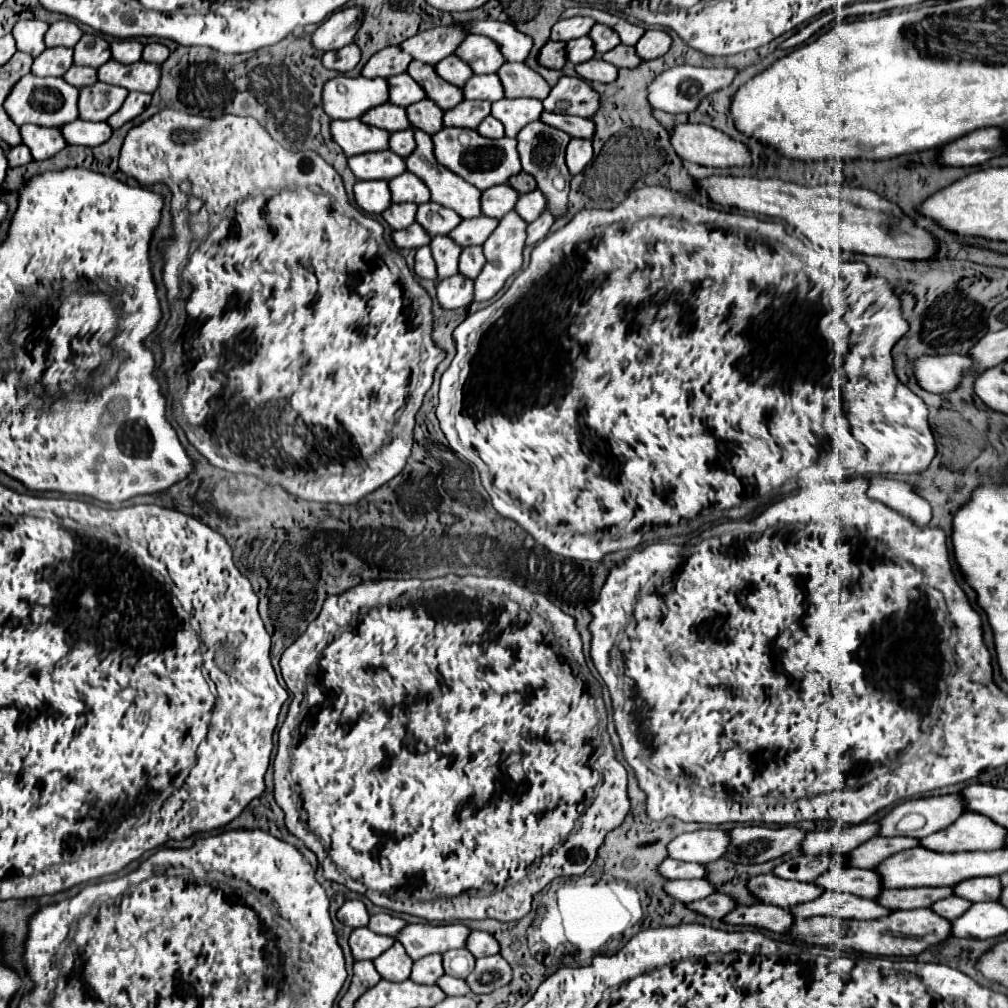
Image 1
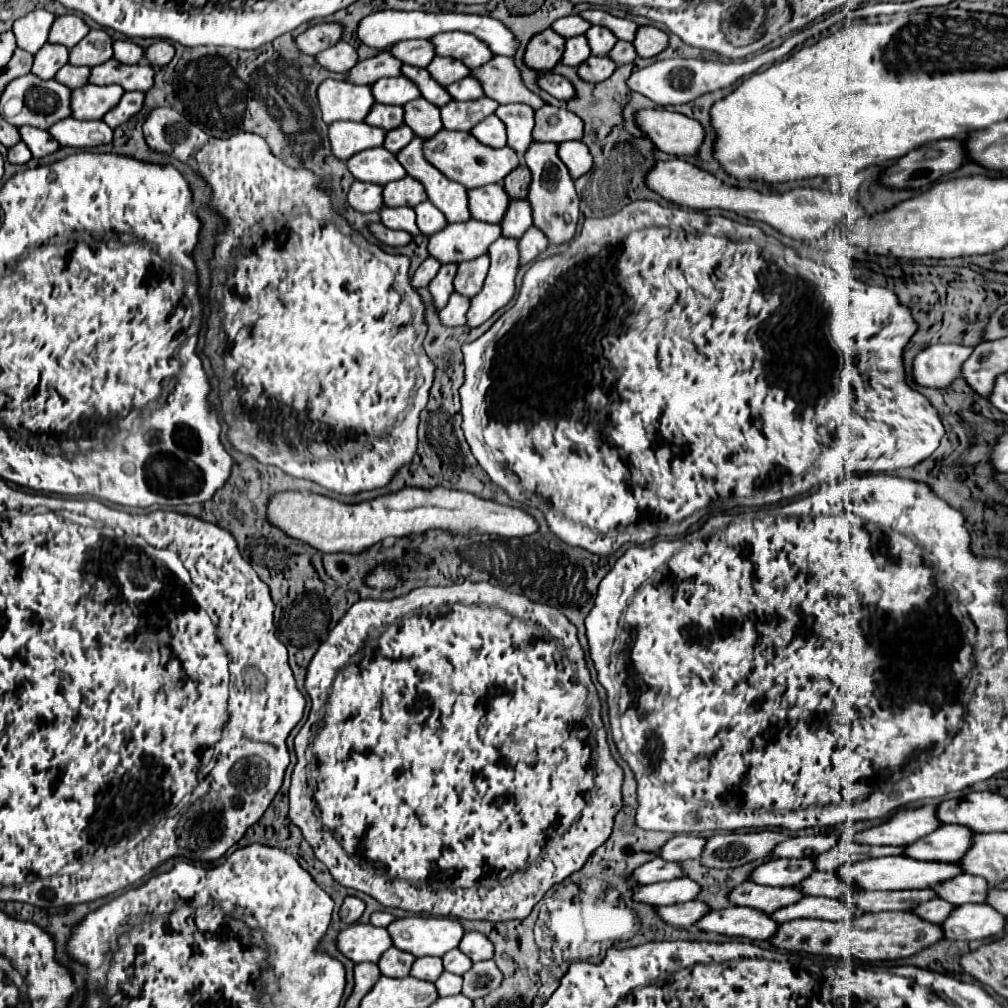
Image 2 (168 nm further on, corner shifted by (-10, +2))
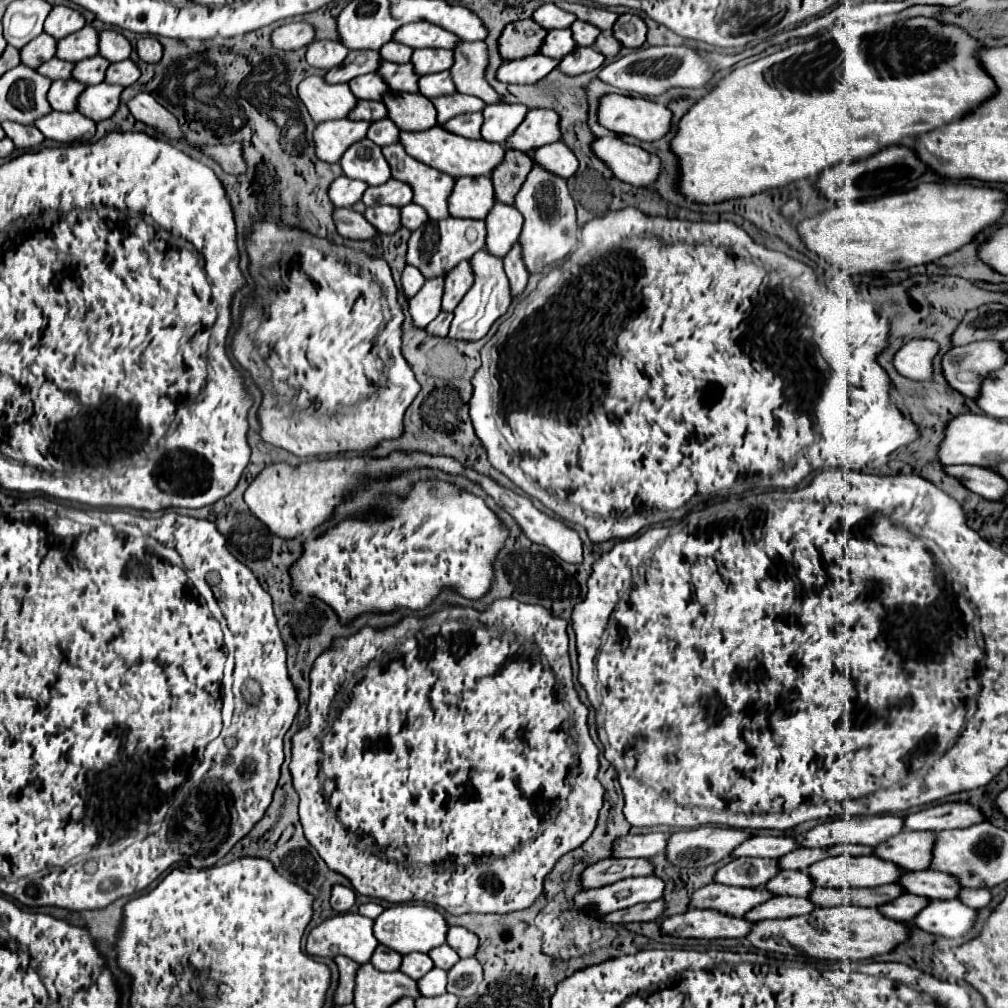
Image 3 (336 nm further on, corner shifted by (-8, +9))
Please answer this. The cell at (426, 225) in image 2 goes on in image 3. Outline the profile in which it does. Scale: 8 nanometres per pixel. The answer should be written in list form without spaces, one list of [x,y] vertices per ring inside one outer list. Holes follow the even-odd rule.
[[[413,202],[401,208],[401,224],[409,230],[417,230],[427,220],[429,220],[429,216],[425,214],[425,210],[421,210],[421,206],[417,206]]]

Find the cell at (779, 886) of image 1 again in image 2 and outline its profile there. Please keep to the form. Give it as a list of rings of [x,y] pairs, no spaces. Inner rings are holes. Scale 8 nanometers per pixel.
[[[745,881],[741,885],[737,885],[731,893],[729,893],[729,901],[737,907],[751,907],[757,909],[761,913],[771,915],[773,911],[787,907],[795,901],[799,901],[803,895],[799,893],[799,889],[791,887],[791,889],[767,889],[765,885],[751,885],[751,881]]]

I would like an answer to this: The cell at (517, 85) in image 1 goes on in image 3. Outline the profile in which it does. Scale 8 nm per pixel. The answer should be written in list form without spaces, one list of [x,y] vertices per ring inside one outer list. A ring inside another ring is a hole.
[[[459,42],[455,48],[455,64],[451,66],[451,76],[457,92],[471,94],[487,104],[501,102],[501,94],[485,82],[485,70],[489,66],[489,52],[485,42]]]

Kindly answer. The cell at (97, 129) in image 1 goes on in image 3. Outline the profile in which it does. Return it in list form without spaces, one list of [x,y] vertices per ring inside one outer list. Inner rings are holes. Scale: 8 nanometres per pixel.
[[[51,112],[35,122],[45,138],[57,142],[89,142],[95,136],[95,122],[79,112]]]

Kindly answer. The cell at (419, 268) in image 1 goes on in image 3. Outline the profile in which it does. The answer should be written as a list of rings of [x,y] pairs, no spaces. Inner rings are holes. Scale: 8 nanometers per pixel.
[[[405,266],[403,276],[401,276],[401,284],[403,284],[403,292],[411,298],[425,284],[425,276],[415,266]]]

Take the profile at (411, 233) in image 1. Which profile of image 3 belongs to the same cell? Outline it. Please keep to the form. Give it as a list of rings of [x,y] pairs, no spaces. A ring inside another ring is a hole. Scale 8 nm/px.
[[[337,208],[333,218],[335,218],[337,232],[341,236],[345,236],[345,238],[367,240],[367,238],[375,238],[377,236],[377,230],[373,230],[373,226],[369,226],[365,216],[355,212],[355,210],[351,210],[351,208]]]

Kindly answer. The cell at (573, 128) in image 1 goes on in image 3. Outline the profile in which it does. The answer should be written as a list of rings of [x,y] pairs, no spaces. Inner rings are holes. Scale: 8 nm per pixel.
[[[545,108],[529,110],[527,118],[507,140],[507,148],[527,152],[531,148],[539,148],[539,146],[557,142],[557,140],[561,140],[559,122],[561,122],[561,116],[555,110],[545,110]]]

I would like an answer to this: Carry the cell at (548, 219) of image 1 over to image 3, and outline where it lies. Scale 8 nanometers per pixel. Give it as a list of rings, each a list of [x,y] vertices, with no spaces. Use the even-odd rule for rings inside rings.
[[[517,242],[517,246],[513,246],[513,250],[509,250],[509,256],[505,256],[503,260],[505,260],[505,274],[511,284],[511,294],[517,296],[523,292],[529,278],[529,272],[521,262],[521,244]]]

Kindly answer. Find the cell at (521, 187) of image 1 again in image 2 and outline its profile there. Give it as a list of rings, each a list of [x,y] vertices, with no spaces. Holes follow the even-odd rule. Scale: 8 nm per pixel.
[[[527,165],[515,167],[515,169],[503,179],[503,187],[505,187],[509,199],[525,199],[529,181],[531,181],[531,173],[529,173]]]

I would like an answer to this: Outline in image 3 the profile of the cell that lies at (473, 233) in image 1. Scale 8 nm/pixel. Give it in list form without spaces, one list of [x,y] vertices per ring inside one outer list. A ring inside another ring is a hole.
[[[445,218],[445,220],[429,220],[425,226],[419,226],[409,238],[407,264],[419,268],[425,278],[443,276],[461,260],[471,258],[485,246],[485,222],[483,220],[465,220],[465,218]]]

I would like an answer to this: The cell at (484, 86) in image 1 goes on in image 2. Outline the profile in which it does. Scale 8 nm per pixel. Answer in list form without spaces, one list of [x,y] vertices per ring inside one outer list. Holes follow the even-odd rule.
[[[465,77],[453,85],[447,85],[447,93],[453,101],[473,101],[483,97],[483,93],[479,91],[479,83],[473,77]]]

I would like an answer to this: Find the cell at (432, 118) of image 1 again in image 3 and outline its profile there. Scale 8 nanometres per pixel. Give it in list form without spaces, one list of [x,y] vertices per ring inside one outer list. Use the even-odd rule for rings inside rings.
[[[387,92],[383,102],[389,110],[389,118],[397,122],[401,130],[421,132],[437,126],[437,110],[423,94]]]

